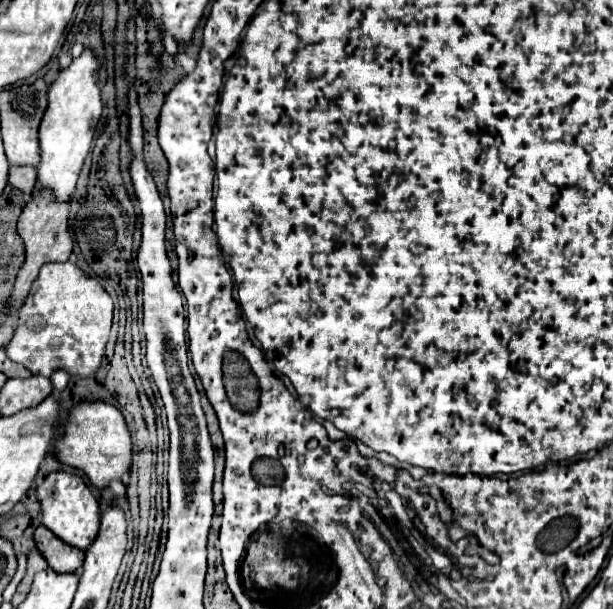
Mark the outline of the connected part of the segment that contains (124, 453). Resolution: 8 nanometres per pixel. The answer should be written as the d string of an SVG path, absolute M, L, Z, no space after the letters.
M83 402L71 410L65 436L55 446L55 456L67 464L83 470L89 482L97 488L107 488L111 480L127 478L133 458L131 432L123 414L105 402Z

